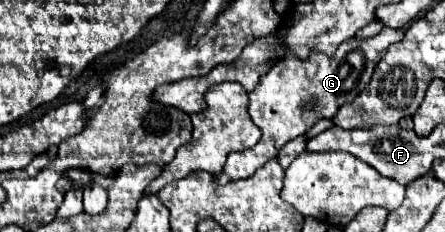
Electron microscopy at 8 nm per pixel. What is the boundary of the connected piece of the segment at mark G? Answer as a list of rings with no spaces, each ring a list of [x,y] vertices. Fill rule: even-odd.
[[[383,27],[383,31],[371,39],[353,37],[341,43],[333,57],[327,57],[319,51],[311,51],[309,59],[305,61],[293,53],[283,57],[283,61],[279,61],[267,75],[263,75],[259,79],[259,85],[249,93],[249,115],[263,133],[261,141],[243,153],[231,153],[223,173],[217,175],[219,183],[223,185],[229,183],[231,179],[251,177],[259,167],[263,167],[271,157],[275,157],[279,149],[285,147],[291,139],[307,133],[319,119],[325,117],[331,119],[341,105],[351,103],[369,85],[373,67],[379,63],[379,57],[383,57],[389,45],[401,39],[403,39],[401,29]],[[353,51],[361,51],[363,65],[351,65],[349,55]]]

